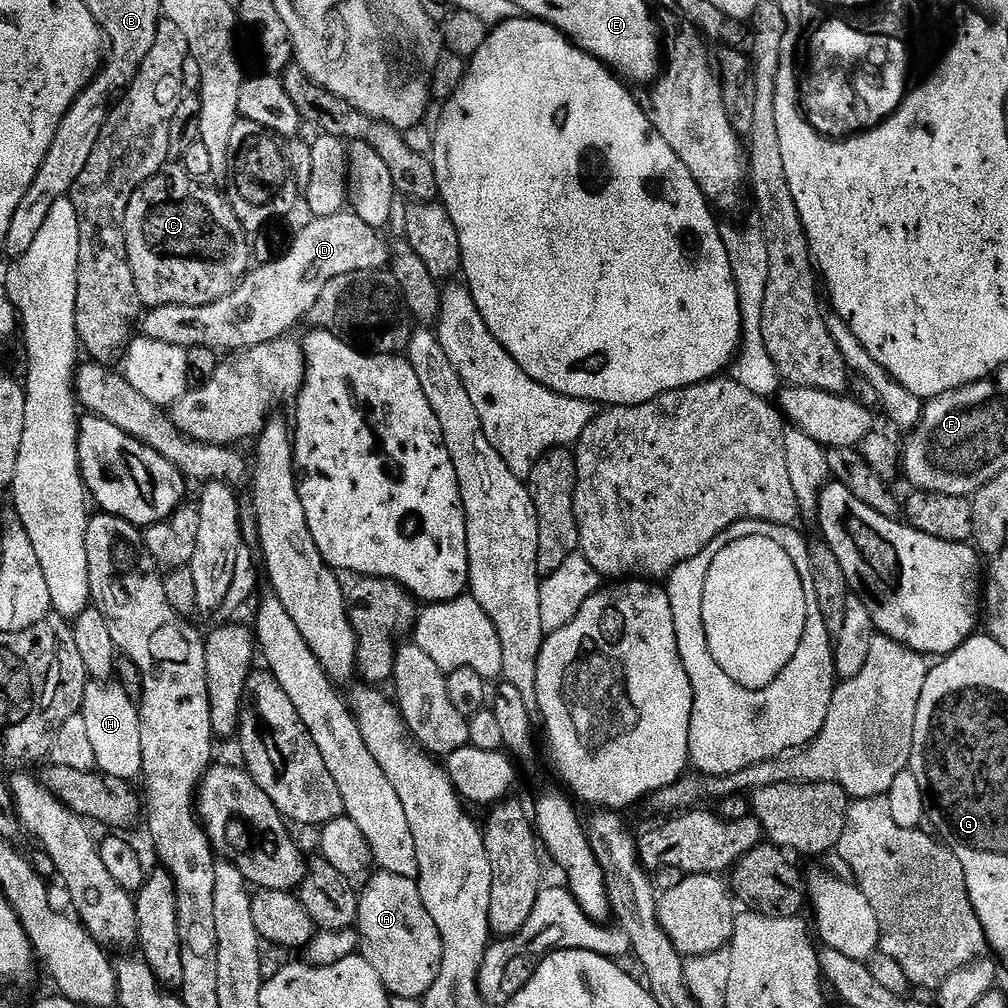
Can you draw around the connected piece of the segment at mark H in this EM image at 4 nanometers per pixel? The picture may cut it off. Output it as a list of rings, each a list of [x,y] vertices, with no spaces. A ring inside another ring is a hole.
[[[92,682],[84,695],[82,715],[86,718],[97,769],[106,776],[135,781],[135,776],[137,779],[142,773],[142,730],[137,701],[131,700],[118,682]]]

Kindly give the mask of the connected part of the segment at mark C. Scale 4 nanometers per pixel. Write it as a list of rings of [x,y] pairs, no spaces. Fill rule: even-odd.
[[[172,166],[160,172],[154,178],[150,178],[130,198],[130,206],[126,206],[126,218],[124,219],[124,237],[126,238],[126,250],[130,270],[134,270],[134,286],[138,286],[140,303],[145,309],[151,310],[162,306],[206,306],[210,302],[218,302],[218,298],[226,298],[240,281],[248,275],[250,265],[253,263],[253,245],[250,243],[249,233],[245,232],[238,214],[234,214],[231,203],[223,200],[212,188],[207,188],[207,183],[201,182],[197,177],[185,172],[183,167]]]

